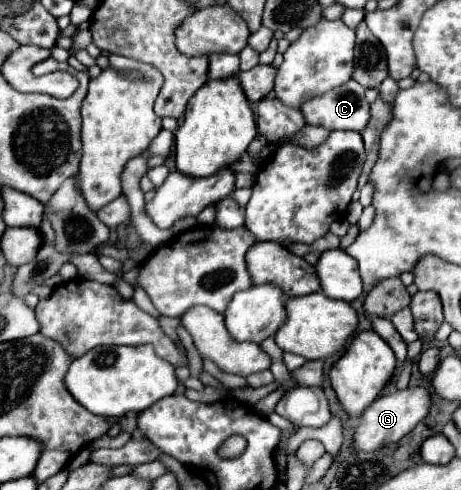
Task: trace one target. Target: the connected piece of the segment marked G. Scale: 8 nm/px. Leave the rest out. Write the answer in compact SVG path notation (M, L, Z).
M424 388L394 390L394 392L386 394L386 396L380 396L360 416L360 424L358 424L356 432L354 432L352 446L358 452L374 452L374 450L382 448L384 444L398 442L410 430L414 430L418 422L422 422L426 418L428 410L430 410L430 392L424 390Z

